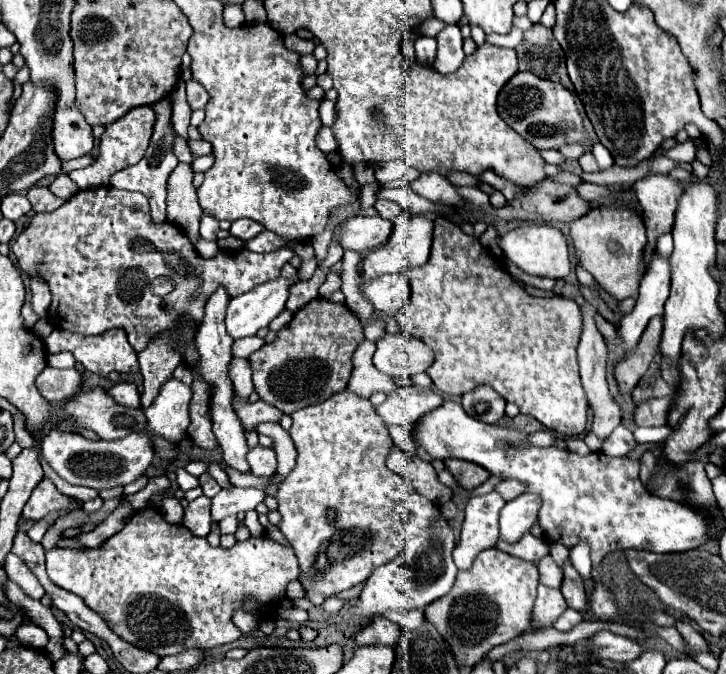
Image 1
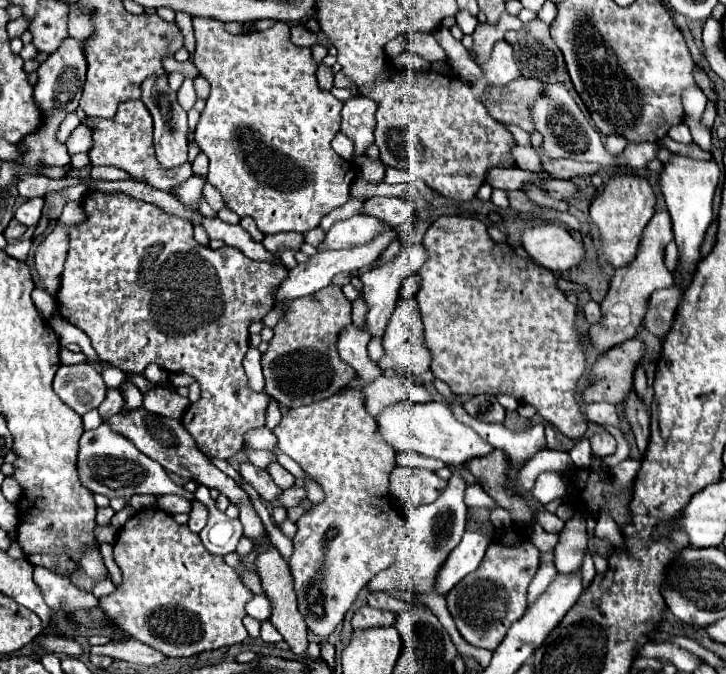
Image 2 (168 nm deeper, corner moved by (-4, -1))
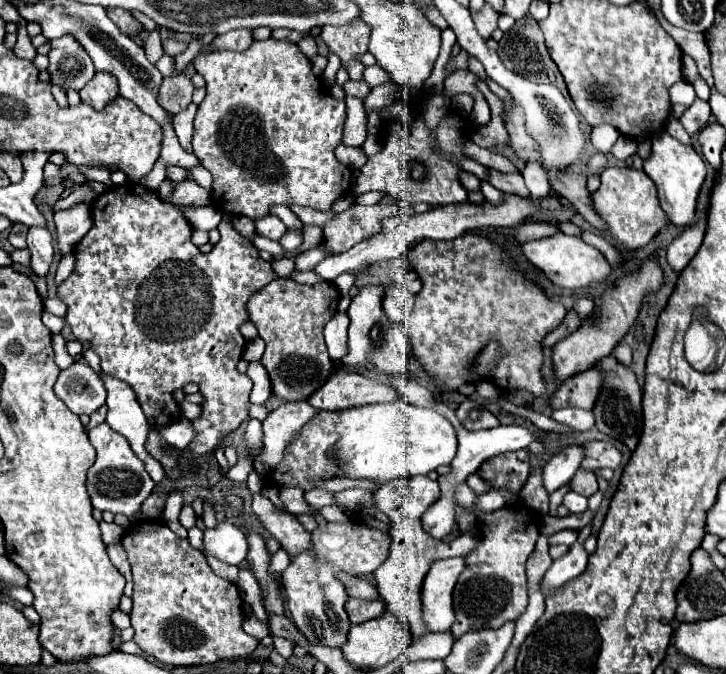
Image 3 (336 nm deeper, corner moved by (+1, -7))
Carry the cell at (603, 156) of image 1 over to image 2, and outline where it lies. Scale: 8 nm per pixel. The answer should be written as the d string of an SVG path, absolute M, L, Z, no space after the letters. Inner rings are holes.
M606 137L604 147L606 147L606 151L610 155L620 155L624 151L624 147L626 147L626 141L622 137Z

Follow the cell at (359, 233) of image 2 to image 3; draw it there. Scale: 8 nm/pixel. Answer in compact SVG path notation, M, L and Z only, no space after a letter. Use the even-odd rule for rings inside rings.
M311 247L307 251L303 251L297 259L295 259L295 269L297 271L313 271L315 265L325 259L325 251L321 247Z

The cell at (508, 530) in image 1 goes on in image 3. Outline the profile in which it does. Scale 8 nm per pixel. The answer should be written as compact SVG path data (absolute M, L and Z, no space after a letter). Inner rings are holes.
M569 445L569 447L563 447L559 453L555 453L543 471L545 489L553 493L561 485L567 485L575 475L575 471L581 467L583 455L585 455L583 445Z

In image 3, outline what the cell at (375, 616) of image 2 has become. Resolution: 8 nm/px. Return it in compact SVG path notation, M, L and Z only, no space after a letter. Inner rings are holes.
M349 597L345 603L345 611L351 619L351 623L363 623L367 619L375 619L385 613L385 603L381 599L365 601L365 599L353 599Z

